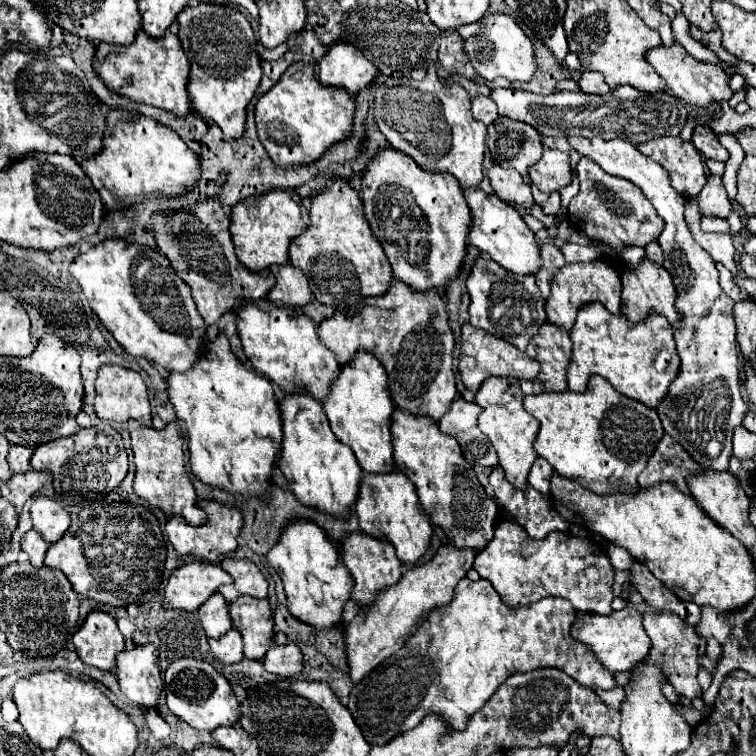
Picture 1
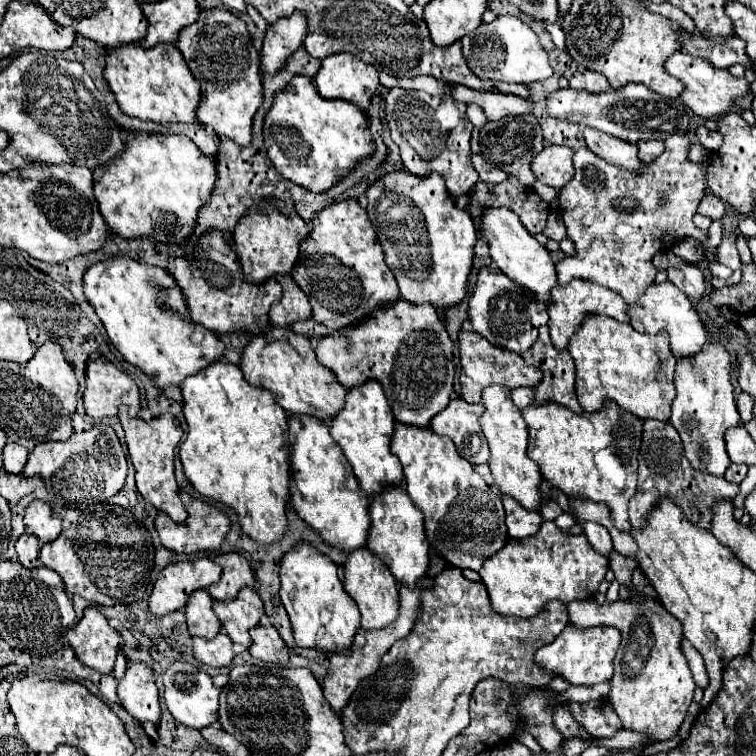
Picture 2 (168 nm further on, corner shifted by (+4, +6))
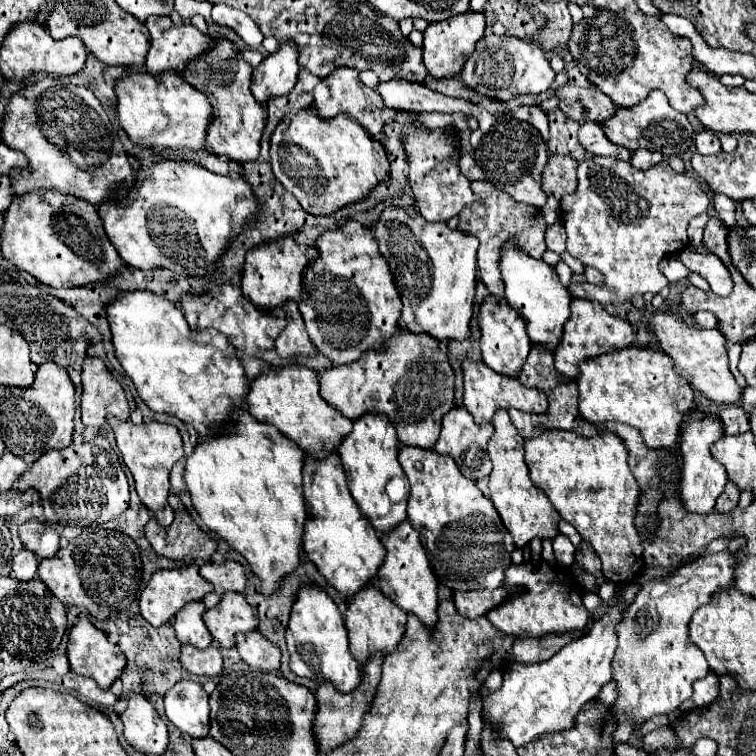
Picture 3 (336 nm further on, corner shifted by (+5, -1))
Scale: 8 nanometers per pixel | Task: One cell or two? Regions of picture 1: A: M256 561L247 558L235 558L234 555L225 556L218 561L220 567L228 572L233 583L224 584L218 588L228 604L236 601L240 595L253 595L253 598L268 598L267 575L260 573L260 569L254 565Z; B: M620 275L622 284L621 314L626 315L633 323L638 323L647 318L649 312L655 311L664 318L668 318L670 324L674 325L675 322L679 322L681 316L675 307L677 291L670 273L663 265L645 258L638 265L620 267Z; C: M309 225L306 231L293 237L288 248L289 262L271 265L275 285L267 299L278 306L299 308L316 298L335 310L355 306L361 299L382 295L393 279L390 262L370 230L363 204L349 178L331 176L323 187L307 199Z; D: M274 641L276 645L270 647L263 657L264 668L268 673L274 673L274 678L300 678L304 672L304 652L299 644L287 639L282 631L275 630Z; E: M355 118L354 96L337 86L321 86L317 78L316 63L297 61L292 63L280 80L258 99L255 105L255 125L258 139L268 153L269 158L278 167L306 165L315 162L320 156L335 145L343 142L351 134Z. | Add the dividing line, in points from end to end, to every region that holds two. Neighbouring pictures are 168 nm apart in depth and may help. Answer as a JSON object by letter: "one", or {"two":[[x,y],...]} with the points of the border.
{"A":"one","B":"one","C":{"two":[[288,262],[297,267],[306,277],[314,298]]},"D":"one","E":"one"}

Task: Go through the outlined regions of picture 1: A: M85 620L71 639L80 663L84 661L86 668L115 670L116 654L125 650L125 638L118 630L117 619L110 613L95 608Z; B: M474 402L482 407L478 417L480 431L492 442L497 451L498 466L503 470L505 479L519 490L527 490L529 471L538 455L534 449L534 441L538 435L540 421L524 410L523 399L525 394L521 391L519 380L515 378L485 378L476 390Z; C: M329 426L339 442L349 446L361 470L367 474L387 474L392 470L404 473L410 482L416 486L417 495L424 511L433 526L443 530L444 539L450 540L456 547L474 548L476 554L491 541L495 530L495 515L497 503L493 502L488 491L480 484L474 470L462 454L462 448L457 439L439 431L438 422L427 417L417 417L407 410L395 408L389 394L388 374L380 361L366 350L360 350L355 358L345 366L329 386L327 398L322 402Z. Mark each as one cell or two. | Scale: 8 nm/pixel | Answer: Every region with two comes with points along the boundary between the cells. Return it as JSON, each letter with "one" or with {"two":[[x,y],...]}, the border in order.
{"A":"one","B":"one","C":{"two":[[395,408],[391,413],[389,426],[392,459],[395,469]]}}

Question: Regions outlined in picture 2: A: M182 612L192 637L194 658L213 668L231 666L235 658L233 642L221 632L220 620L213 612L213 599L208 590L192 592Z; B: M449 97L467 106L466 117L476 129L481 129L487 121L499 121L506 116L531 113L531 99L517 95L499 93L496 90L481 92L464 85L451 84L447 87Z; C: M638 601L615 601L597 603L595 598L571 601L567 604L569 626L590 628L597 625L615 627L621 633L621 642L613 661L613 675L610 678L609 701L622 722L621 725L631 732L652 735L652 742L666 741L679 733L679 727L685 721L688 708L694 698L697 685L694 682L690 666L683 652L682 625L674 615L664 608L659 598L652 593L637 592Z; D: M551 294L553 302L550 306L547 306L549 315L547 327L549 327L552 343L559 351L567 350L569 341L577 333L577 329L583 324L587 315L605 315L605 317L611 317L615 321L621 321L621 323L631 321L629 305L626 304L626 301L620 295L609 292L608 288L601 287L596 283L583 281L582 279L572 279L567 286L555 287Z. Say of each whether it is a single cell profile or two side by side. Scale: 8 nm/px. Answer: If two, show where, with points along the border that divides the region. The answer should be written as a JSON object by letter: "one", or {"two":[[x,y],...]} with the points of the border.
{"A":{"two":[[220,632],[211,638],[196,635],[192,637]]},"B":{"two":[[466,105],[469,103],[476,104],[487,120]]},"C":"one","D":"one"}

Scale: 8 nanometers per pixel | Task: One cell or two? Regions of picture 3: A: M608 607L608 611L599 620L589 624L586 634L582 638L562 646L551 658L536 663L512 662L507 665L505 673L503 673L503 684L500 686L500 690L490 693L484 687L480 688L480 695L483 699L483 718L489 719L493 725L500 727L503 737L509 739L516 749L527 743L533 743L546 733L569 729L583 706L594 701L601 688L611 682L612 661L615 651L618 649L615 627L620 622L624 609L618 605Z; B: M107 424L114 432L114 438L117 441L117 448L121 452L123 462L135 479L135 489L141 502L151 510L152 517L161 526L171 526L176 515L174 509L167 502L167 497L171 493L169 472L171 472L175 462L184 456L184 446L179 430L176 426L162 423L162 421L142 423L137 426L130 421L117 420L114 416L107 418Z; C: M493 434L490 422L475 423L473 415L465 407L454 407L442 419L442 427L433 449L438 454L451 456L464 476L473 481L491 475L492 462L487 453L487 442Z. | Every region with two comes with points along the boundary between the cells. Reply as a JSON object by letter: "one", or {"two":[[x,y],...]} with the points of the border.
{"A":"one","B":"one","C":"one"}

